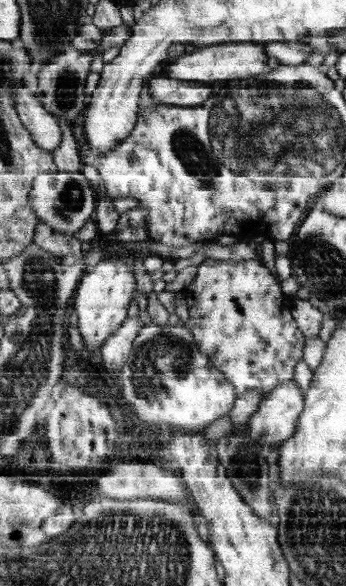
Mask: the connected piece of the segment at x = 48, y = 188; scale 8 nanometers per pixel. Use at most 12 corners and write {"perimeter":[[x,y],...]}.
{"perimeter":[[78,172],[40,174],[30,192],[38,220],[74,236],[98,196]]}

